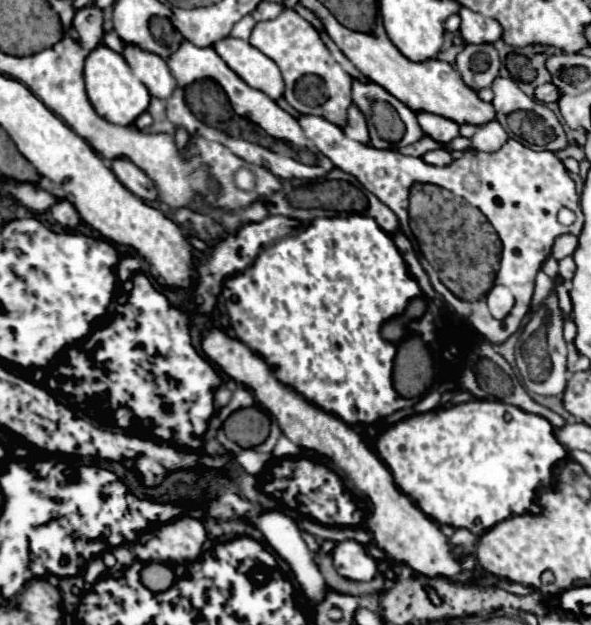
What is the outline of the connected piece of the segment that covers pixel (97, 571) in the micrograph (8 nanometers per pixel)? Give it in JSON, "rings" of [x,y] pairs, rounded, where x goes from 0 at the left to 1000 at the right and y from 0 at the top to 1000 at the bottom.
{"rings":[[[173,891],[156,894],[156,901],[149,901],[149,907],[146,907],[146,920],[142,920],[146,933],[162,933],[162,926],[169,926],[169,923],[179,917],[179,910],[183,910],[183,907],[176,904]]]}

